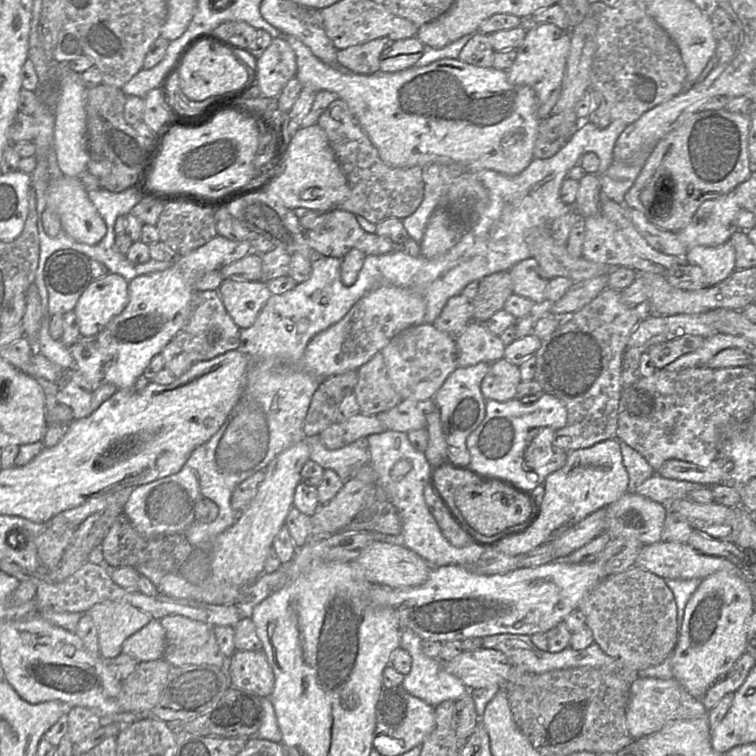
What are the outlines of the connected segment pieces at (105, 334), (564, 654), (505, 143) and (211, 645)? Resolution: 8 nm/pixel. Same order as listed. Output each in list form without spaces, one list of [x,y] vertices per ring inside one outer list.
[[[217,235],[205,245],[187,255],[180,256],[167,269],[135,277],[129,281],[129,302],[124,310],[115,316],[98,334],[87,337],[80,336],[69,347],[75,361],[74,368],[79,371],[94,391],[105,384],[113,384],[118,390],[132,389],[151,359],[161,353],[190,317],[195,281],[204,273],[220,270],[250,253],[253,253],[251,241],[232,241]]]
[[[497,634],[484,637],[482,648],[501,651],[507,657],[511,664],[510,685],[524,674],[541,674],[579,667],[601,668],[616,673],[615,660],[607,655],[596,642],[584,650],[575,650],[569,646],[559,652],[547,652],[537,648],[529,635]]]
[[[285,35],[286,42],[290,45],[296,55],[297,72],[296,78],[303,88],[310,88],[316,93],[326,90],[336,93],[339,99],[346,102],[349,110],[358,121],[361,128],[369,137],[371,143],[377,149],[381,160],[391,167],[411,168],[414,166],[425,167],[429,164],[457,165],[467,171],[477,173],[481,170],[493,170],[506,176],[514,176],[522,172],[533,159],[533,149],[537,137],[538,127],[541,120],[537,116],[537,97],[532,88],[525,85],[512,84],[505,70],[498,70],[494,67],[476,67],[458,59],[444,58],[432,62],[423,67],[411,67],[405,70],[384,73],[378,71],[371,75],[345,74],[338,70],[334,65],[328,65],[316,58],[310,49],[305,46],[298,38]]]
[[[168,615],[159,620],[165,631],[164,659],[172,667],[209,664],[226,668],[214,627],[182,615]]]

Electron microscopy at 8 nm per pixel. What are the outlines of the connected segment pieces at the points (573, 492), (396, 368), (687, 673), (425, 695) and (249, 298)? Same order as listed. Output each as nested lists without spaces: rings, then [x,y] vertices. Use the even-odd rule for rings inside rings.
[[[617,438],[572,450],[568,452],[565,465],[546,477],[539,516],[534,524],[524,533],[505,536],[492,546],[501,553],[515,556],[551,542],[588,515],[619,499],[627,492],[628,483],[629,477]]]
[[[421,323],[397,334],[380,351],[388,376],[403,399],[433,399],[447,377],[458,367],[455,337],[439,331],[433,324]]]
[[[718,571],[701,580],[686,605],[679,639],[671,656],[673,678],[690,695],[701,698],[746,651],[747,625],[754,608],[753,592],[745,579],[726,571]]]
[[[411,629],[401,630],[400,647],[411,656],[411,670],[405,675],[401,687],[409,694],[435,707],[446,700],[459,700],[467,687],[449,673],[444,662],[426,656],[423,640]]]
[[[224,279],[218,288],[223,305],[241,329],[252,326],[272,293],[263,281]]]

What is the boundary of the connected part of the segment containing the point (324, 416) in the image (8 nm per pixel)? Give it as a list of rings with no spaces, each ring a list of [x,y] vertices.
[[[357,370],[320,379],[303,424],[305,437],[319,435],[333,422],[342,400],[352,392],[358,382]]]

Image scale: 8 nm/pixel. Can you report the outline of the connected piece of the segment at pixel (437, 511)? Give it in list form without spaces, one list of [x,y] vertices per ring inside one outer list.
[[[432,479],[425,486],[424,498],[443,535],[452,545],[465,547],[472,544],[472,536],[462,528],[450,507],[443,502]]]

